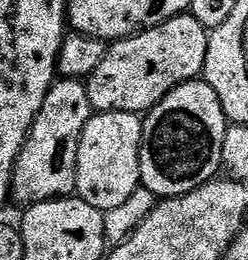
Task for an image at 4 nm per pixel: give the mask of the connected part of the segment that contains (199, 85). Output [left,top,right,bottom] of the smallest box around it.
[141,78,228,197]

